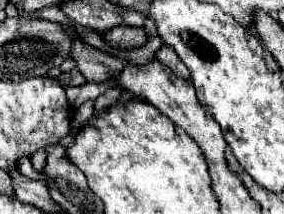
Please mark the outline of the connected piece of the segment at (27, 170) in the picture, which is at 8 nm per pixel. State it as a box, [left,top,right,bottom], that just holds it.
[18,157,47,182]

